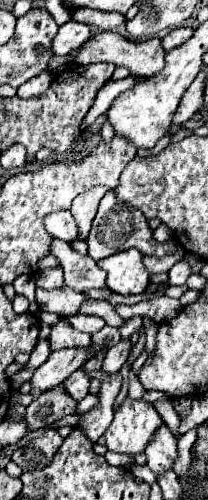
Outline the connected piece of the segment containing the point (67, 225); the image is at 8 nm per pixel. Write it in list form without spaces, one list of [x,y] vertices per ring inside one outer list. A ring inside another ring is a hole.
[[[58,210],[58,212],[50,212],[44,216],[44,228],[52,238],[60,238],[60,240],[74,240],[74,234],[78,234],[76,222],[70,214],[70,210]]]

